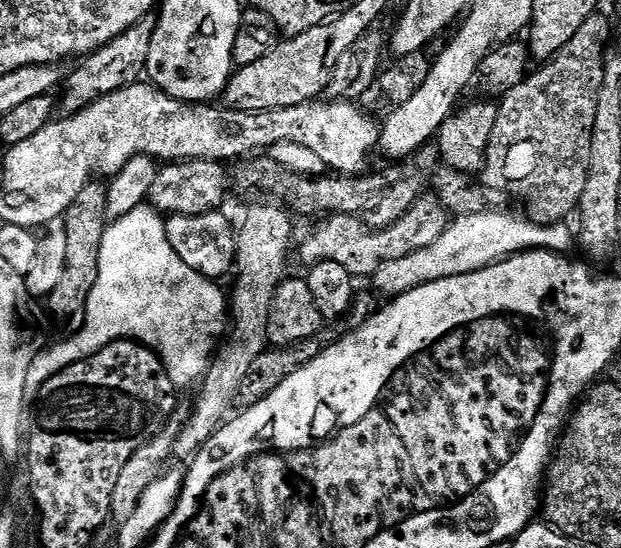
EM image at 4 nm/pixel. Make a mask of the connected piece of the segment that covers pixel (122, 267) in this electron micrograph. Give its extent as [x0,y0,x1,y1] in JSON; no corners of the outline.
[25,204,226,403]

